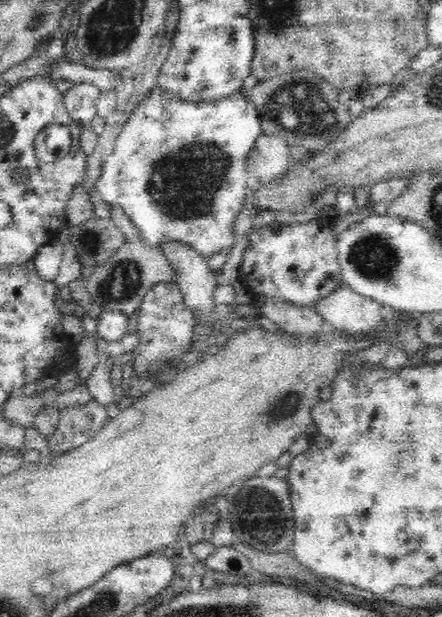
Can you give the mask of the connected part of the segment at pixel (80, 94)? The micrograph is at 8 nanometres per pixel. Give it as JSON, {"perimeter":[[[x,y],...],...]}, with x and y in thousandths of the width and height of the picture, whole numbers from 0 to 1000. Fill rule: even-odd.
{"perimeter":[[[197,135],[167,136],[145,151],[145,170],[152,182],[170,194],[201,201],[217,183],[217,165],[229,146]]]}

